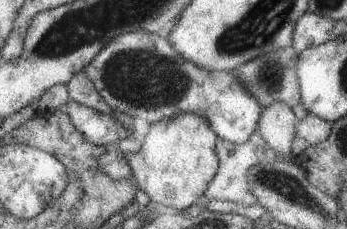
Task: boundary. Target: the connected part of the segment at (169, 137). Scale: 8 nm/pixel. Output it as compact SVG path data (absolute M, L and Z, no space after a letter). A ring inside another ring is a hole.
M182 112L178 116L153 123L142 148L136 153L124 153L124 156L136 178L138 189L144 191L151 202L182 213L202 199L204 190L218 172L216 140L218 136L206 118L194 112Z

